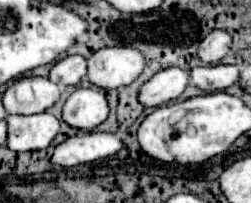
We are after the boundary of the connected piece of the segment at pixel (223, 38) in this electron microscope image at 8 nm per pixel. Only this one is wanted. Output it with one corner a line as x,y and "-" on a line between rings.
212,30
198,46
198,58
204,64
218,64
230,50
232,36
226,30

